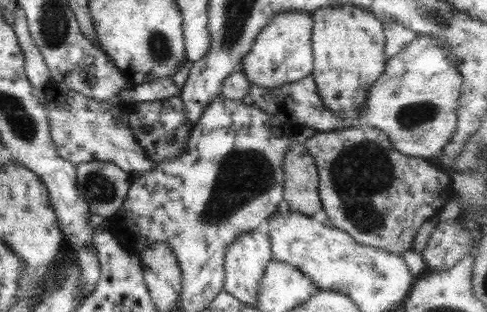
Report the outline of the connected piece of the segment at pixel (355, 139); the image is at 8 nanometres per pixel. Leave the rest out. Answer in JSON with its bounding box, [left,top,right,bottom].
[304,124,454,256]

